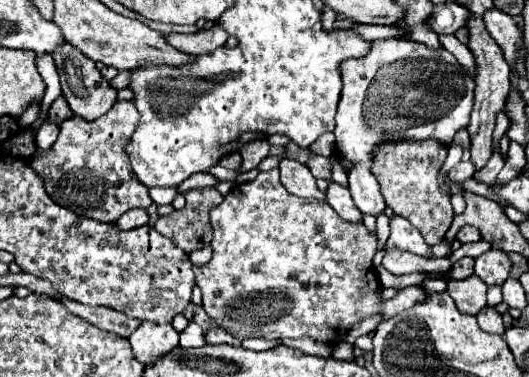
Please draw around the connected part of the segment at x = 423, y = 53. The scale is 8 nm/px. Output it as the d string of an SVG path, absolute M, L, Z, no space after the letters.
M380 39L372 43L372 51L364 59L350 59L342 63L342 95L336 113L336 145L340 153L348 161L352 161L352 169L348 173L350 193L356 207L366 213L378 217L384 213L386 203L380 193L380 187L374 175L368 171L372 167L372 149L386 139L436 139L444 145L450 145L460 129L464 129L470 121L472 113L472 75L456 61L452 53L446 49L428 49L424 43L416 43L410 39Z

